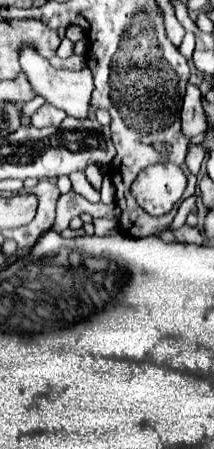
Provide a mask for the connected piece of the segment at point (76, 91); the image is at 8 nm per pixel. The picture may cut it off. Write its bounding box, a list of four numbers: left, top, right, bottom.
[19,46,93,120]

